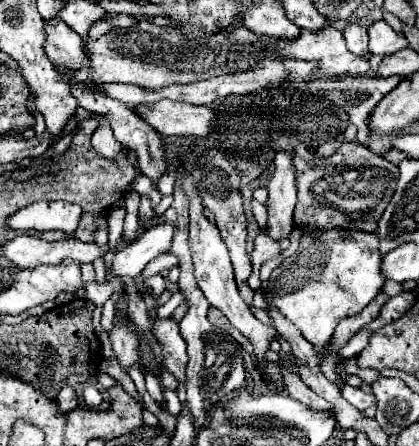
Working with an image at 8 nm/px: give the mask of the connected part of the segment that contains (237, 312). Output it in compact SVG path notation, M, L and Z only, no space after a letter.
M188 173L186 181L184 181L184 191L186 195L190 197L190 251L192 251L192 261L194 261L194 277L198 281L198 287L202 289L202 293L206 295L208 303L212 307L218 307L228 319L230 323L242 331L252 343L254 343L254 351L256 351L256 357L260 361L264 361L264 353L266 349L270 347L270 339L276 337L276 331L262 325L248 309L248 305L242 301L242 297L238 295L238 289L236 289L236 281L234 281L234 273L232 273L232 263L230 263L230 257L228 257L228 249L226 245L222 243L220 239L220 231L204 217L204 207L202 207L202 201L200 201L200 195L192 183L192 177Z

